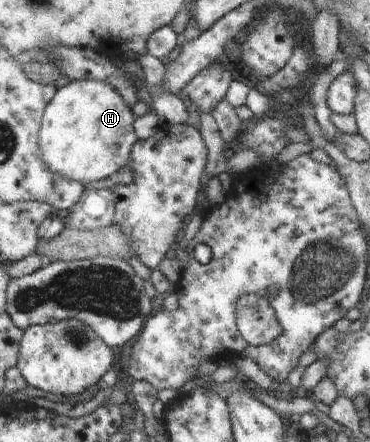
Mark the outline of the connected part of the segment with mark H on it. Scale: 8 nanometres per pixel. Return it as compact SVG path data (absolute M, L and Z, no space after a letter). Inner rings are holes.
M73 80L67 83L57 89L53 99L45 106L39 130L39 155L44 166L62 178L78 181L85 188L92 181L110 178L127 163L133 144L138 140L133 130L138 112L104 81Z

